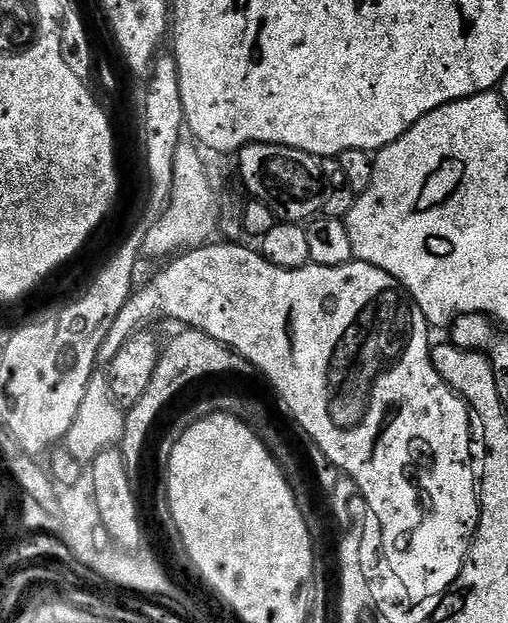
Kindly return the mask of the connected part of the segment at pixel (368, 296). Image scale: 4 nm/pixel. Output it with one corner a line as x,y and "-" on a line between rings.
206,243
198,248
190,249
188,251
182,252
180,255
174,256
172,260
168,262
169,265
161,274
158,275
154,281
149,281
145,286
138,288
134,292
133,296
129,298
128,303
123,307
123,311
119,311
119,315
115,319
115,323
111,327
111,331
107,335
107,339
103,343
103,347
99,347
99,355
97,356
98,362
102,366
109,366
109,364
115,359
115,355
119,355
119,351
123,347
123,343
128,341
134,333
138,332
148,321
153,321
156,317
170,317
173,321
178,321
178,326
188,327
191,329
198,329
203,331
207,335
211,335
215,339
219,339
219,343
229,346
233,349
240,357
244,357
246,361
249,362
250,366
254,370
262,369
265,372
265,377
270,381
271,384
277,388
277,393
279,396
285,400
285,405
289,408
289,413
291,416
297,420
297,425
314,441
315,444
321,448
321,453
334,465
335,468
341,469
340,471
344,476
349,477
353,480
356,492
365,500
365,509
370,513
374,513
375,516
381,517
381,525
385,525
385,549
389,549
389,561
393,561
393,569
397,571
401,580
405,582
405,585
409,587
409,593
413,593
413,598
428,598
431,599
431,595
436,595
441,586
444,577
450,575
452,572
457,572
458,569
463,567
463,563
467,559
469,554
469,547
473,544
473,535
477,532
477,524
479,523
479,515
481,514
481,503
479,500
479,477
475,472
475,457
473,461
473,445
475,449
475,437
471,432
471,418
469,416
469,406
465,404
464,399
460,397
457,392
455,392
452,387
445,382
444,379
439,375
439,371
435,371
435,367
431,363
431,340
429,341
429,333
431,334
431,326
428,321
425,320
423,311
419,306
409,298
409,293
396,279
391,275
387,275
387,271
383,271
379,267
374,265
368,265
359,260
348,261
343,267
323,267
322,265
307,264
302,267
302,269
284,269
283,267
275,267
270,261
266,261
264,257
261,256
260,252
256,248
248,249
245,243

